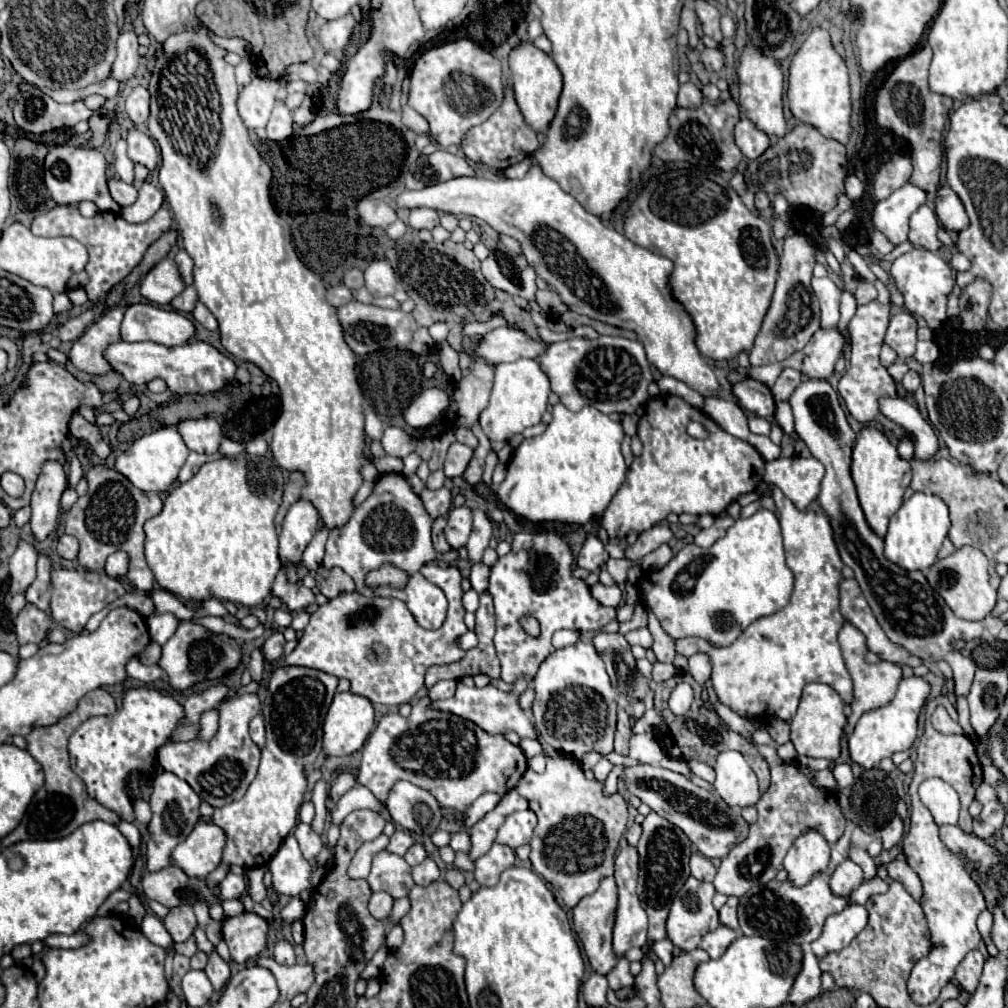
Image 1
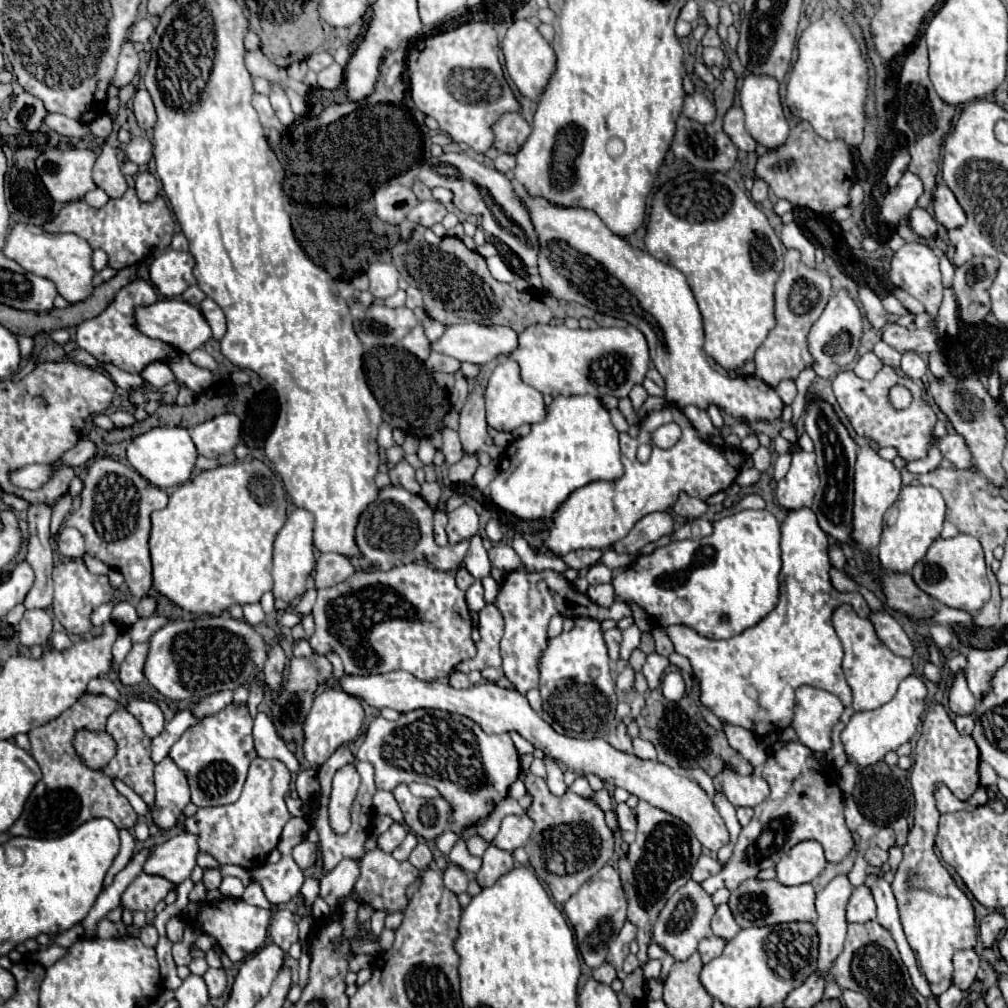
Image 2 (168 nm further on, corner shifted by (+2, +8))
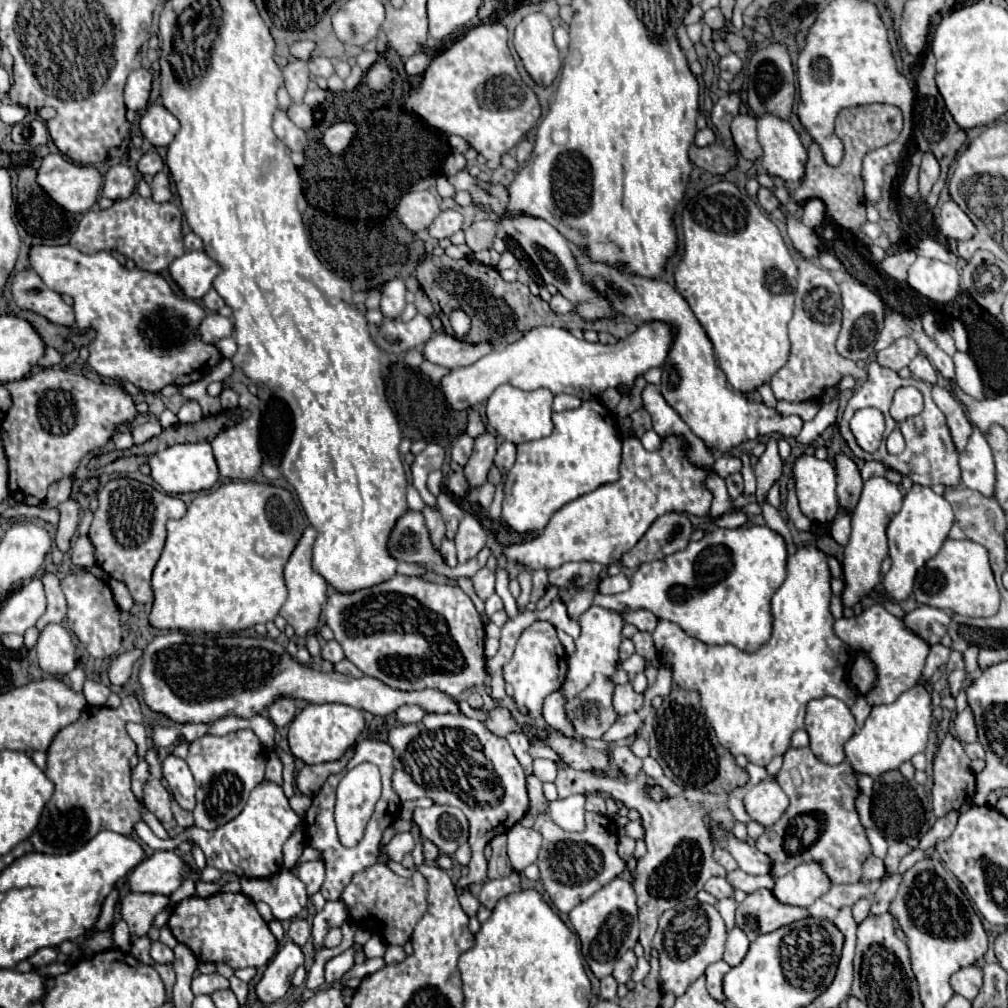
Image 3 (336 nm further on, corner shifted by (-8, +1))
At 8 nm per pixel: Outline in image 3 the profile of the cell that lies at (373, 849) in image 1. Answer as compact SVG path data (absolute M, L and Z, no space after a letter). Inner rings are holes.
M341 898L327 902L325 908L321 912L315 914L313 918L313 940L315 940L315 948L323 946L323 938L329 932L329 928L333 926L341 926L343 920L347 918L347 906Z

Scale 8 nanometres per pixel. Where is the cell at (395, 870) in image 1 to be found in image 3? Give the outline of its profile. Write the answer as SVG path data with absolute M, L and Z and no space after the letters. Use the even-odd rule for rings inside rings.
M377 862L355 874L349 886L343 890L341 898L349 908L351 922L355 922L359 928L379 934L387 944L403 946L427 910L427 880L417 870L409 878L397 876L387 864Z

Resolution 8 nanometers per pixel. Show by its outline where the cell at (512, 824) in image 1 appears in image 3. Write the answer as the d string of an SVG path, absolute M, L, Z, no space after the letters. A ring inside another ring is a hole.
M519 822L507 832L507 854L513 870L523 872L529 864L537 860L541 836L533 828L523 828Z

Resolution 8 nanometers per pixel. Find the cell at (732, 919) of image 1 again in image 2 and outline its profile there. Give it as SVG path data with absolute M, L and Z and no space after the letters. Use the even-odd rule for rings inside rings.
M719 905L717 911L715 911L715 917L711 921L711 929L713 929L713 935L729 941L733 939L737 933L739 933L739 925L735 923L731 911L727 905Z

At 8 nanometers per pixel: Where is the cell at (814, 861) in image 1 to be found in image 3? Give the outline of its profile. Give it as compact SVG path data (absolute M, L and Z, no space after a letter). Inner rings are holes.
M803 862L789 874L775 880L773 894L783 904L809 908L819 896L831 888L831 880L821 862Z

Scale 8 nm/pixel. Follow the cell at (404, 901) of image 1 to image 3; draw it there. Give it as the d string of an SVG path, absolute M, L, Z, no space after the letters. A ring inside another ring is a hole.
M373 934L369 938L369 942L363 946L363 952L367 958L375 958L375 956L383 956L385 954L385 942L379 934Z

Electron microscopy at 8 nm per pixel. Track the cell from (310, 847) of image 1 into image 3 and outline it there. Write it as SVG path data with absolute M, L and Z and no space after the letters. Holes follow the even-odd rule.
M313 860L313 862L303 862L297 868L297 876L307 884L307 894L315 894L325 878L325 864L321 860Z

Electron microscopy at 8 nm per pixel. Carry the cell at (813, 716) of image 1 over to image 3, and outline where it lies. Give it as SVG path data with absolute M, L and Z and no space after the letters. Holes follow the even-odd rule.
M833 696L817 698L807 704L805 730L811 740L811 750L825 764L841 764L845 760L843 744L855 732L851 710Z

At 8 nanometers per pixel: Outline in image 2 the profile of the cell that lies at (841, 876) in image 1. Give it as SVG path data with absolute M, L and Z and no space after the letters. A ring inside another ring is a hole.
M845 875L835 877L825 889L817 893L817 933L819 933L819 959L817 959L817 973L821 977L827 975L829 965L837 959L843 949L843 941L847 935L847 921L845 921L845 905L853 893L853 885Z

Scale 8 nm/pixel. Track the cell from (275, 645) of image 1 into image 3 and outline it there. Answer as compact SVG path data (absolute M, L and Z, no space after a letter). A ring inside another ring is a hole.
M281 696L277 698L271 706L269 706L269 718L275 726L287 726L295 716L295 700L289 696Z

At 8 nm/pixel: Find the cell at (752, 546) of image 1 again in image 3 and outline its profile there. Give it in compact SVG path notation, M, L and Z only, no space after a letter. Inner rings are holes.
M769 526L717 528L699 542L691 542L685 550L641 564L631 578L629 590L613 596L595 594L593 604L617 612L645 608L659 620L679 624L683 632L705 644L733 644L739 650L753 652L771 638L771 596L785 580L785 566L787 544ZM675 586L685 590L681 600L671 594Z

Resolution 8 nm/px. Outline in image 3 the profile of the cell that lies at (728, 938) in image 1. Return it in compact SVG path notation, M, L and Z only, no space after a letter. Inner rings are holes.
M719 960L715 964L709 964L707 970L705 970L705 976L707 976L707 990L711 996L715 996L717 1000L725 1000L723 996L723 988L721 988L721 980L723 976L729 972L729 964L725 960Z

